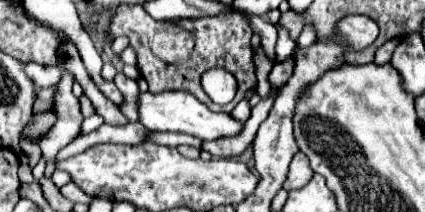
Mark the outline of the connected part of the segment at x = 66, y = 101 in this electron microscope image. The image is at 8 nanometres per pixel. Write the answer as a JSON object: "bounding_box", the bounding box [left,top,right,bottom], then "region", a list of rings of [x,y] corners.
{"bounding_box":[33,70,83,180],"region":[[[61,70],[61,72],[63,72],[63,76],[61,76],[59,84],[55,86],[55,94],[53,94],[53,112],[55,112],[57,120],[45,134],[41,134],[37,138],[37,146],[45,154],[43,156],[45,160],[41,160],[33,168],[35,180],[43,178],[45,162],[53,160],[55,154],[63,146],[67,146],[69,142],[73,142],[77,138],[81,122],[83,122],[83,116],[81,116],[81,110],[79,110],[79,98],[75,98],[73,92],[71,92],[71,84],[75,82],[75,78],[67,70]]]}

